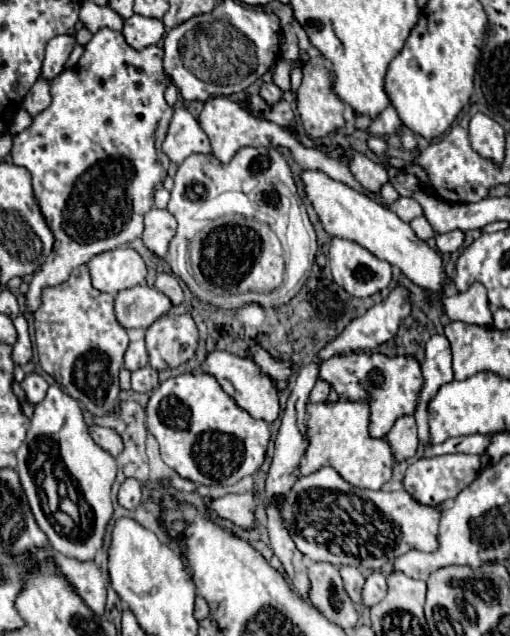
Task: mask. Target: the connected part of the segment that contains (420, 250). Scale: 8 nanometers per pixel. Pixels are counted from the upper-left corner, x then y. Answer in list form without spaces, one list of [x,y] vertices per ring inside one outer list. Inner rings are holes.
[[[304,171],[302,181],[306,185],[306,195],[312,201],[324,229],[342,239],[350,239],[366,247],[378,259],[386,259],[392,267],[398,267],[414,285],[420,289],[440,293],[448,281],[442,255],[432,249],[426,241],[418,239],[416,233],[408,223],[404,223],[394,211],[380,207],[376,201],[368,199],[366,195],[350,189],[344,183],[330,179],[320,171]]]

